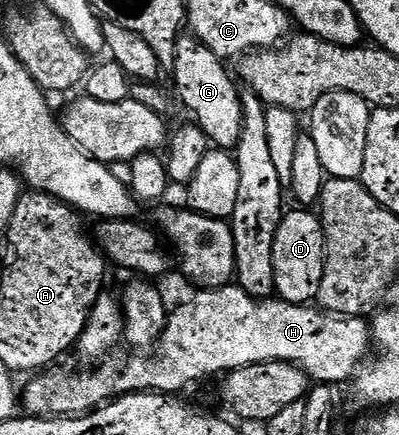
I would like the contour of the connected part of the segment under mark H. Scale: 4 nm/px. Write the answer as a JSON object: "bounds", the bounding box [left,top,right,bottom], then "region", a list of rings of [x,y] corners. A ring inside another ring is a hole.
{"bounds":[20,286,372,416],"region":[[[227,286],[225,288],[216,288],[213,290],[198,290],[195,291],[195,296],[191,298],[187,304],[182,304],[178,309],[171,311],[166,318],[166,328],[162,332],[162,336],[158,339],[156,345],[156,353],[158,357],[155,360],[149,360],[149,355],[146,354],[130,354],[125,360],[122,356],[116,356],[117,354],[110,354],[105,357],[97,365],[99,367],[95,372],[69,372],[66,368],[58,368],[62,366],[54,366],[49,370],[42,370],[37,373],[26,384],[26,389],[21,389],[20,392],[20,404],[24,409],[25,415],[28,416],[81,416],[87,412],[94,411],[95,408],[102,407],[103,404],[117,400],[119,396],[125,396],[131,392],[152,392],[155,391],[159,394],[178,394],[181,388],[186,388],[189,384],[194,384],[197,380],[202,380],[205,376],[214,376],[219,374],[225,374],[227,372],[235,372],[237,368],[243,368],[249,364],[259,364],[260,362],[268,362],[269,360],[283,360],[289,364],[296,364],[311,381],[320,384],[333,384],[335,386],[341,385],[341,380],[349,381],[351,377],[357,373],[360,365],[367,359],[368,353],[372,348],[372,330],[367,324],[367,321],[361,316],[337,316],[335,312],[327,312],[318,306],[307,306],[305,304],[290,304],[287,300],[281,298],[255,298],[249,296],[243,288],[237,286]]]}

